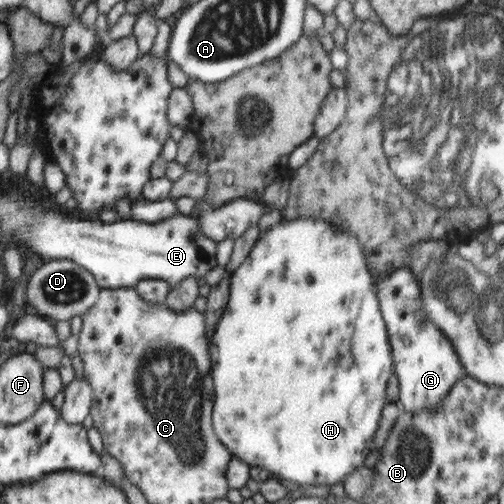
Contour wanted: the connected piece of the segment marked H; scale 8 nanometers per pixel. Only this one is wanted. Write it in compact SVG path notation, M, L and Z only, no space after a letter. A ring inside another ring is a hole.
M281 217L279 222L273 224L269 230L265 230L265 232L259 231L259 236L247 258L235 270L232 270L231 275L229 275L226 307L216 322L215 331L209 335L211 342L210 350L211 354L213 354L213 386L217 386L217 402L213 404L213 430L217 430L217 434L221 434L221 442L225 442L225 446L228 447L229 451L232 451L235 458L239 458L239 460L242 460L249 466L257 465L263 467L263 469L267 469L271 474L277 474L279 478L290 480L299 485L337 484L337 482L343 482L347 478L347 474L351 474L351 472L355 472L355 470L359 470L363 466L365 456L371 452L373 434L377 430L377 414L381 416L381 408L385 404L385 382L389 378L389 372L393 370L392 347L389 346L388 333L385 324L383 324L384 320L381 320L383 314L379 314L379 306L377 306L377 298L375 298L375 290L373 290L373 278L367 272L368 266L365 266L365 260L363 260L363 254L361 254L362 248L359 248L359 244L357 244L358 240L355 240L355 236L349 236L347 232L333 232L329 228L329 225L331 223L317 220L317 218L283 219Z

